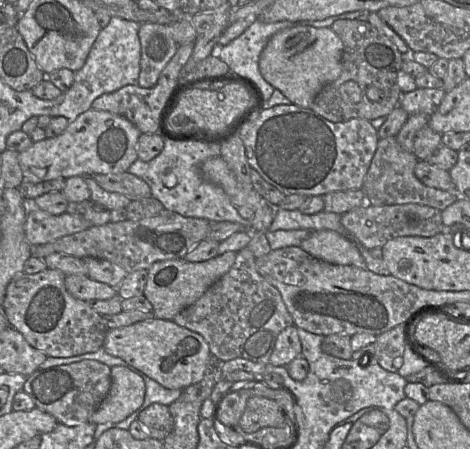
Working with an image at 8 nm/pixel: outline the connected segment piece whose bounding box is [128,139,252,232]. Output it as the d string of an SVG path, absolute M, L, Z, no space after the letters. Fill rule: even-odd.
M164 140L163 150L150 161L137 159L131 164L128 172L144 180L151 188L152 197L158 199L165 209L174 211L184 217L203 218L210 222L230 221L243 225L245 232L252 231L252 223L244 219L237 211L225 191L206 181L200 171L201 164L211 157L220 156L220 146L196 141L178 142ZM171 170L177 176L177 184L168 188L162 182L162 175Z

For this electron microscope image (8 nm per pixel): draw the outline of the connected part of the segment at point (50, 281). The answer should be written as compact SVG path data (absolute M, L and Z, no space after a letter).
M47 268L35 274L22 272L8 284L3 309L11 327L20 332L34 348L50 357L71 357L98 351L108 332L102 315L92 309L86 301L74 298L65 287L66 275L57 269Z

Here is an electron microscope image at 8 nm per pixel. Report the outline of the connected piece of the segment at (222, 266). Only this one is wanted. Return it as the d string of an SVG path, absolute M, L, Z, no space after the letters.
M237 252L224 254L203 261L188 262L185 259L157 261L148 269L148 279L144 296L153 307L153 315L158 319L173 320L175 315L195 303L216 281L233 266Z

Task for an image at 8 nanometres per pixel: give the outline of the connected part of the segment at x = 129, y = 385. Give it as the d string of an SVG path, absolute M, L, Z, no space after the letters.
M123 366L111 367L111 387L88 423L104 424L123 421L141 407L145 397L143 379Z

